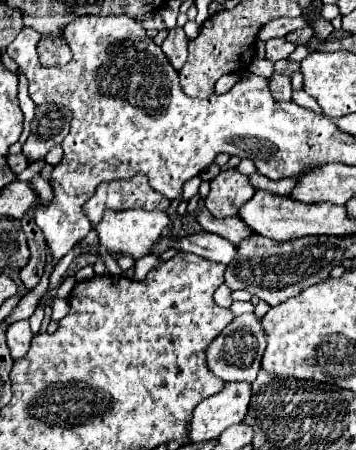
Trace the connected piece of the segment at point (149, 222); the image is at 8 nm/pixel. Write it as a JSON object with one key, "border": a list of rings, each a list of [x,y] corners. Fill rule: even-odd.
{"border":[[[106,210],[102,220],[94,226],[98,232],[100,244],[110,252],[110,254],[126,254],[134,260],[146,256],[152,246],[158,242],[162,230],[170,224],[170,216],[162,210]]]}

